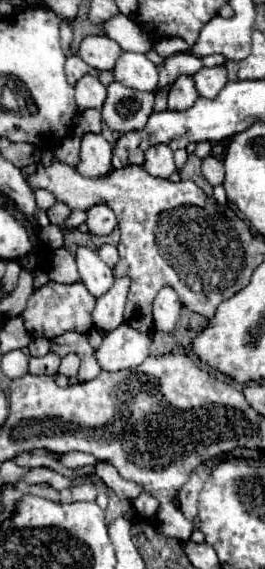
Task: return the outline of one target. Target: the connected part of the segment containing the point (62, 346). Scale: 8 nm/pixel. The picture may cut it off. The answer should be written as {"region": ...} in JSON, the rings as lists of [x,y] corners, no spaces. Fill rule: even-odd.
{"region":[[[68,332],[68,334],[62,334],[60,338],[52,338],[50,340],[50,346],[52,346],[52,352],[56,352],[58,356],[66,356],[70,352],[78,354],[82,358],[82,364],[86,366],[86,374],[84,380],[94,380],[102,368],[96,360],[96,354],[94,354],[94,348],[88,344],[86,336],[84,334],[78,334],[78,332]]]}

